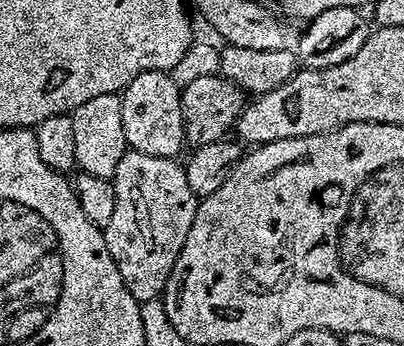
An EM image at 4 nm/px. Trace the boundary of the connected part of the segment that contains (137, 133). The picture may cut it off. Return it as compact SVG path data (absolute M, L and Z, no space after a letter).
M156 69L132 77L120 94L119 123L123 127L123 139L132 152L156 157L178 156L183 146L181 128L181 96L172 76Z

